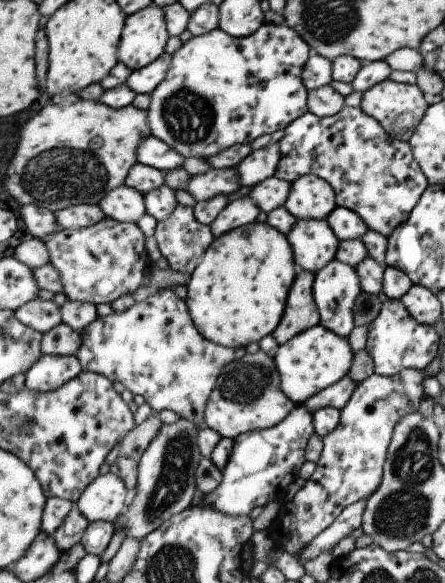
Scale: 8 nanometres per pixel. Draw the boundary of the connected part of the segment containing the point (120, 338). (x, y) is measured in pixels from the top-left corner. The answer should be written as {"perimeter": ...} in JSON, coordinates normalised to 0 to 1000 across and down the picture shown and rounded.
{"perimeter":[[[384,494],[355,497],[321,518],[301,518],[274,537],[229,532],[180,573],[182,590],[171,612],[182,635],[229,642],[249,655],[276,659],[299,678],[321,679],[342,710],[389,703],[402,719],[434,722],[443,731],[456,731],[458,700],[488,643],[512,621],[551,605],[548,595],[503,595],[456,580],[434,559],[418,518],[398,511]]]}

